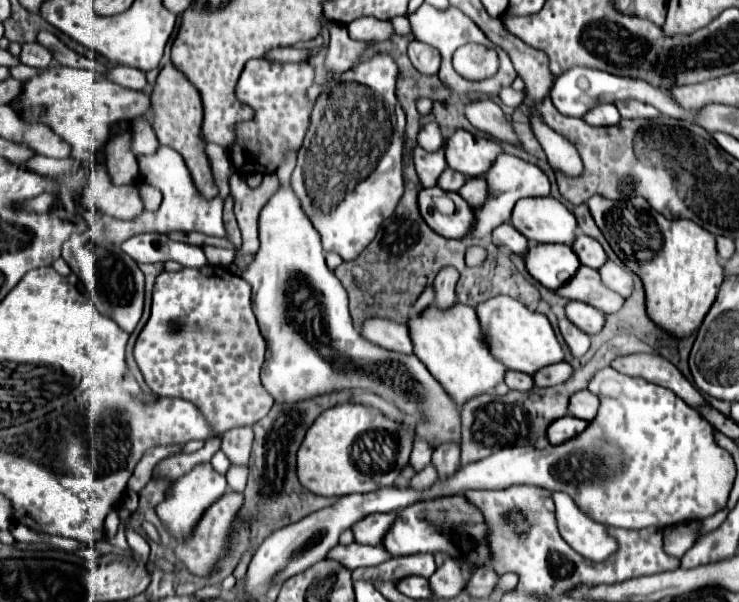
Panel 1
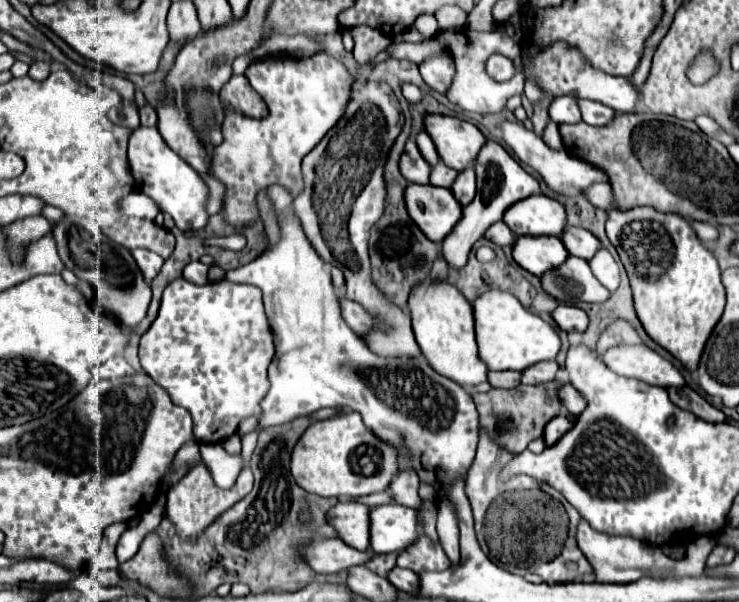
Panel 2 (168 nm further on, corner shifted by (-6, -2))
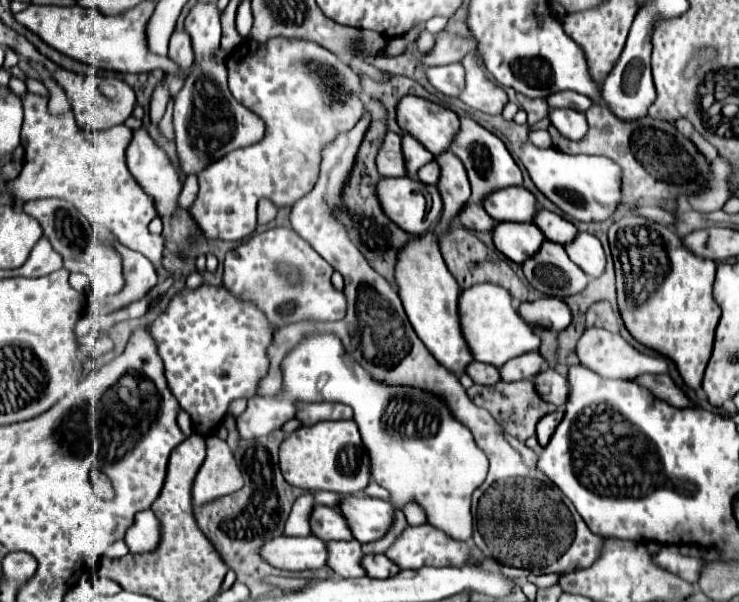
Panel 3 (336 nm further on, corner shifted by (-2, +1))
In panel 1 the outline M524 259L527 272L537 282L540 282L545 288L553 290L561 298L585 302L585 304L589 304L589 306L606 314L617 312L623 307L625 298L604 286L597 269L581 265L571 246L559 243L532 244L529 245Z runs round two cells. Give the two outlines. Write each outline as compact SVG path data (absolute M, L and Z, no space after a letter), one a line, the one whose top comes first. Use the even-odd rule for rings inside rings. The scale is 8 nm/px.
M532 244L524 255L527 272L549 290L565 285L582 266L566 244Z
M585 265L578 266L575 275L554 293L569 301L585 302L606 314L617 312L625 302L625 298L620 294L604 286L597 269Z

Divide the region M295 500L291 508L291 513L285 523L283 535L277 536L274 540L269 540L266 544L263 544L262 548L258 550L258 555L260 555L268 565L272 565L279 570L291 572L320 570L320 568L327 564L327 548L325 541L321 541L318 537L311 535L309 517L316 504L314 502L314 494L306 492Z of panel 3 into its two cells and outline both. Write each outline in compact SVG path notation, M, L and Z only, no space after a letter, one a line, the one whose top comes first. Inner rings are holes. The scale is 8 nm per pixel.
M306 492L295 499L295 503L291 508L291 513L287 518L283 534L289 537L293 536L309 536L311 535L311 525L309 525L309 517L311 511L315 507L314 494Z
M313 535L277 536L263 544L258 555L268 565L291 572L320 570L327 564L326 542Z

